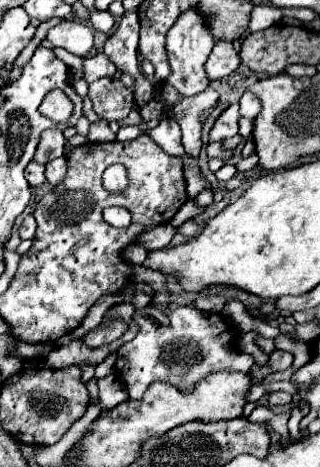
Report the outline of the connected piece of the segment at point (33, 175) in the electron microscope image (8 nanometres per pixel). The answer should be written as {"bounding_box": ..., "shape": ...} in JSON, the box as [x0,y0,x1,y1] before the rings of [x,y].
{"bounding_box":[25,161,45,187],"shape":[[[31,161],[27,165],[27,169],[25,169],[25,177],[27,177],[27,181],[32,187],[37,187],[45,183],[45,175],[43,173],[45,173],[43,165],[39,165],[35,161]]]}

